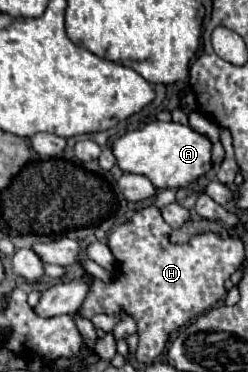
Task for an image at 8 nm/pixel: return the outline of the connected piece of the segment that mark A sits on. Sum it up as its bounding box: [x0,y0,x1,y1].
[114,121,214,189]

